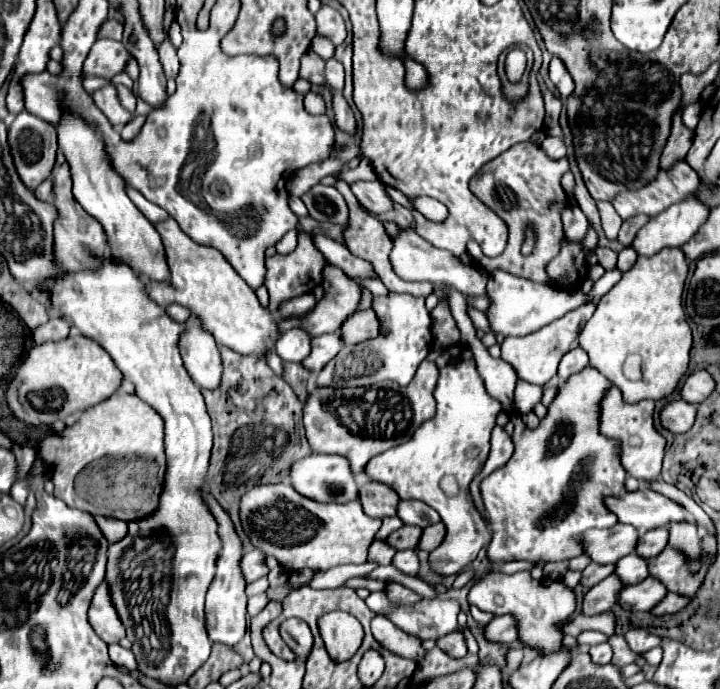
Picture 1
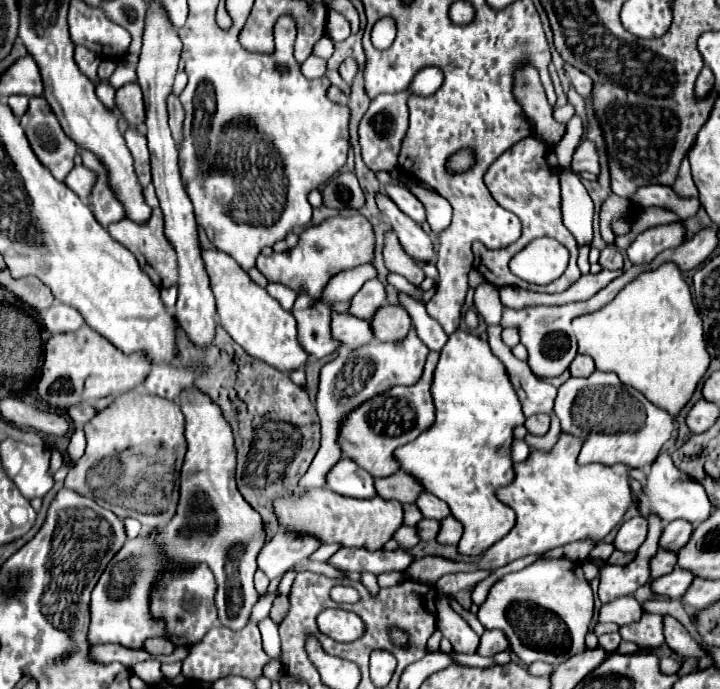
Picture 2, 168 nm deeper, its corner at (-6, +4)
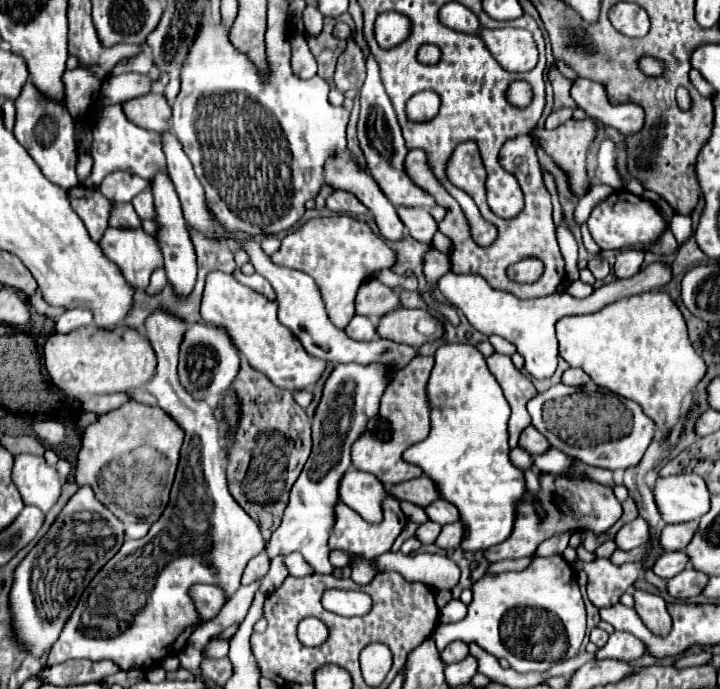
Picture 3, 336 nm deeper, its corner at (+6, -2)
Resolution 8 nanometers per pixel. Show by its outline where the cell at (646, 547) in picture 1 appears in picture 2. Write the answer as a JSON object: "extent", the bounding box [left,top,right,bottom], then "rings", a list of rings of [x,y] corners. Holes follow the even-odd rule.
{"extent":[660,521,694,553],"rings":[[[672,521],[666,525],[662,537],[660,537],[660,547],[678,553],[680,547],[684,547],[684,543],[688,543],[690,535],[694,531],[694,525],[688,521]]]}

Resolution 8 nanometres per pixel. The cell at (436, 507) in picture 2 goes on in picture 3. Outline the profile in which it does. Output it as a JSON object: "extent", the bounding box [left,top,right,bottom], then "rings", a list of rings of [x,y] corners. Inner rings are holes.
{"extent":[424,499,458,525],"rings":[[[436,499],[432,501],[428,507],[424,507],[426,515],[430,521],[436,521],[440,525],[448,525],[448,523],[454,523],[458,521],[458,513],[456,513],[456,507],[450,505],[448,501],[444,499]]]}

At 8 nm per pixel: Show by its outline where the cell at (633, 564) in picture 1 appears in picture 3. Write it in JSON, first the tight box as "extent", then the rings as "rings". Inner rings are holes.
{"extent":[652,551,688,579],"rings":[[[664,551],[664,553],[656,559],[652,571],[654,571],[658,577],[662,577],[662,579],[670,579],[670,577],[678,575],[686,565],[688,565],[688,557],[684,557],[684,551],[674,551],[674,553]]]}

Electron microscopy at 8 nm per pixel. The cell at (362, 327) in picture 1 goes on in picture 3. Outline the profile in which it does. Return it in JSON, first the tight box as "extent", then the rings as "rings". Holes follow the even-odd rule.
{"extent":[376,309,444,347],"rings":[[[394,309],[380,319],[376,333],[394,343],[420,347],[426,341],[440,339],[444,329],[440,321],[422,309]]]}

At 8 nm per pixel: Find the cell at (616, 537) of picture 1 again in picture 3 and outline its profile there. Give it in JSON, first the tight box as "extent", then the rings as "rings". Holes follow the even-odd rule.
{"extent":[614,519,648,551],"rings":[[[634,519],[626,523],[614,537],[616,547],[622,551],[630,551],[634,547],[640,547],[648,541],[648,523],[644,519]]]}

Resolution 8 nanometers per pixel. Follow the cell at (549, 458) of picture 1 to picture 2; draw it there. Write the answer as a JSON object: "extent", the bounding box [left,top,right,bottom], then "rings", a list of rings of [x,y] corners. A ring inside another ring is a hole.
{"extent":[404,433,632,585],"rings":[[[562,433],[558,443],[550,453],[542,453],[532,449],[528,461],[516,463],[516,477],[508,487],[498,491],[500,501],[510,505],[516,511],[514,529],[494,543],[480,561],[464,563],[452,561],[440,555],[424,555],[414,559],[404,569],[404,577],[434,585],[442,575],[460,573],[460,571],[476,571],[476,569],[498,569],[520,557],[532,553],[544,553],[554,547],[568,545],[572,541],[580,541],[590,537],[592,541],[604,539],[624,517],[628,507],[632,505],[632,489],[628,485],[628,467],[626,465],[580,465],[580,439]]]}

